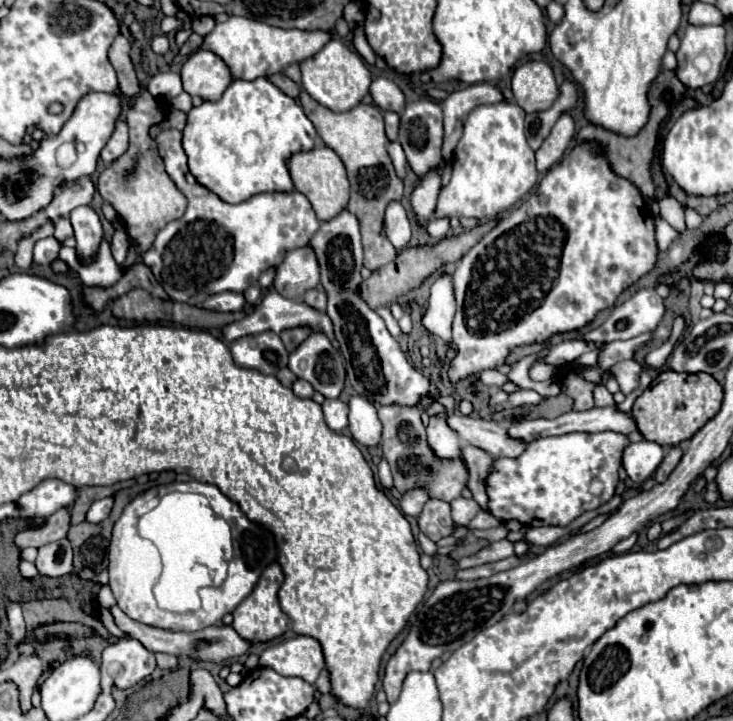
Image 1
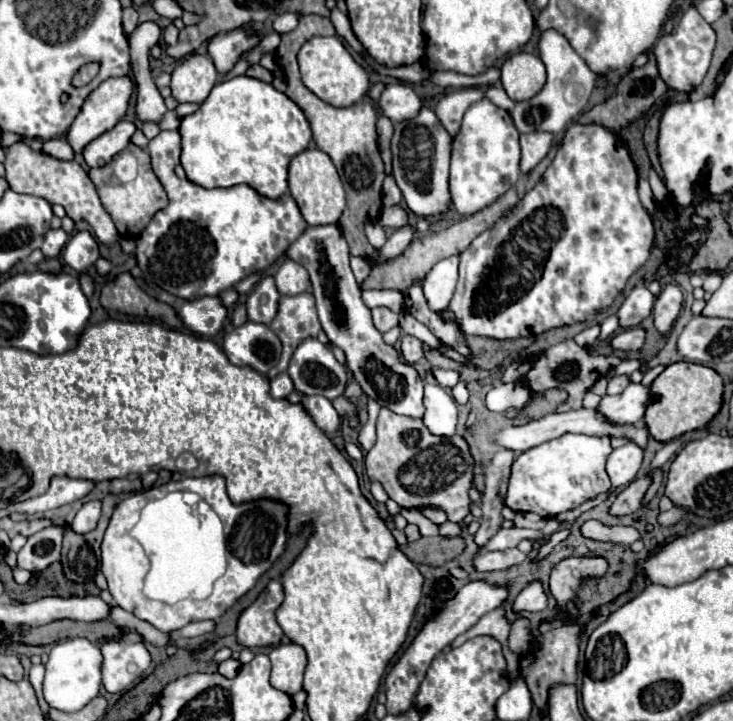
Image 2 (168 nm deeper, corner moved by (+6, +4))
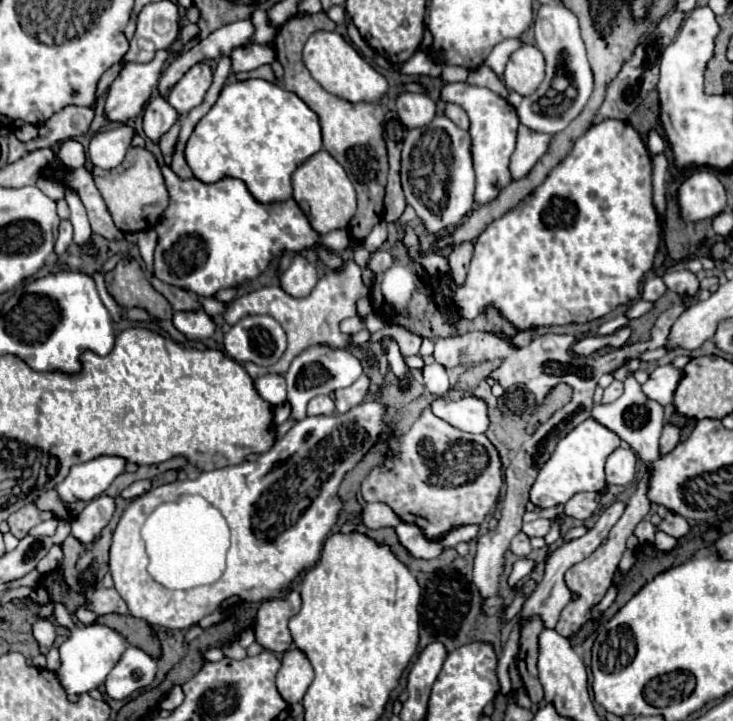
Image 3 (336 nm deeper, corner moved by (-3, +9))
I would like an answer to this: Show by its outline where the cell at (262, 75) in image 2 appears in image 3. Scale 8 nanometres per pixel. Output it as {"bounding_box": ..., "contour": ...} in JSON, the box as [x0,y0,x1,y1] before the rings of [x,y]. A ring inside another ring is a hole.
{"bounding_box":[232,44,276,72],"contour":[[[248,44],[232,50],[232,70],[234,72],[250,72],[264,64],[272,64],[276,60],[272,46]]]}

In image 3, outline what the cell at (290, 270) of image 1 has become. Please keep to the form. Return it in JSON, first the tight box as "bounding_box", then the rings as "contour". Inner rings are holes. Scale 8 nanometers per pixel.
{"bounding_box":[280,254,318,296],"contour":[[[296,254],[292,258],[290,268],[282,274],[280,278],[280,286],[290,294],[290,296],[308,296],[312,292],[312,288],[318,282],[318,274],[316,274],[316,266],[312,262],[308,262],[304,256]]]}

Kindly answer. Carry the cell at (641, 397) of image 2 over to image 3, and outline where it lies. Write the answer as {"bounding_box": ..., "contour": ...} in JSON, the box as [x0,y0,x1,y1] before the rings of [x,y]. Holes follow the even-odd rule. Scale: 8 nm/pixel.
{"bounding_box":[642,364,682,406],"contour":[[[672,364],[658,366],[658,368],[650,374],[648,382],[642,384],[642,392],[644,392],[650,400],[654,400],[654,402],[658,402],[658,404],[662,404],[662,406],[668,406],[668,404],[672,402],[672,398],[674,398],[674,390],[676,390],[676,386],[678,386],[680,376],[682,376],[682,370],[674,368]]]}

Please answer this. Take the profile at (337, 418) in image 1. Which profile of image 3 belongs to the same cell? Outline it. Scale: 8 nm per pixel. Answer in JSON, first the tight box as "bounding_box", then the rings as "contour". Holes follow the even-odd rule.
{"bounding_box":[308,396,334,416],"contour":[[[316,396],[308,404],[308,416],[334,416],[334,400],[330,396]]]}

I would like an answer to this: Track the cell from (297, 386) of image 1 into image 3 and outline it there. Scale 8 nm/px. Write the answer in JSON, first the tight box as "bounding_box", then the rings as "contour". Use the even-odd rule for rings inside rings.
{"bounding_box":[256,374,286,406],"contour":[[[268,374],[258,378],[256,390],[272,406],[280,406],[286,402],[286,380],[280,374]]]}

